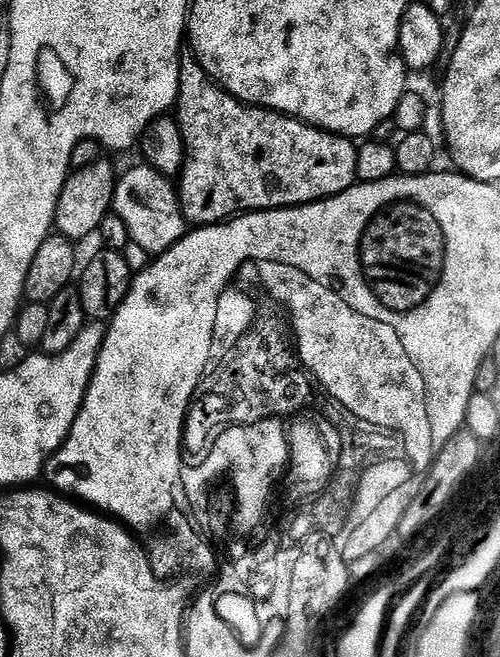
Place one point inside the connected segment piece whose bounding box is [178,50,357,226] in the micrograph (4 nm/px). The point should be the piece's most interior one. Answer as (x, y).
(241, 158)

